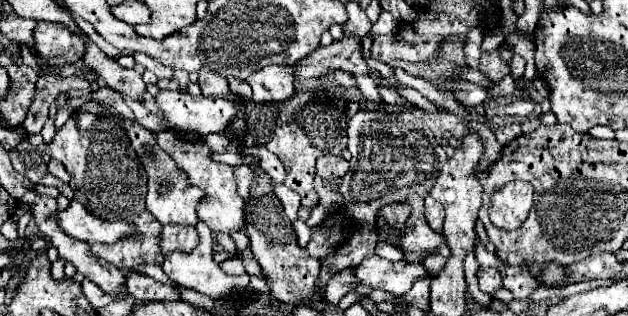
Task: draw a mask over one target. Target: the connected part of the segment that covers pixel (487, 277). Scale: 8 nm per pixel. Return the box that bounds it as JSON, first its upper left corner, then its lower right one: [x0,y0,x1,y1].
[478,266,503,298]

